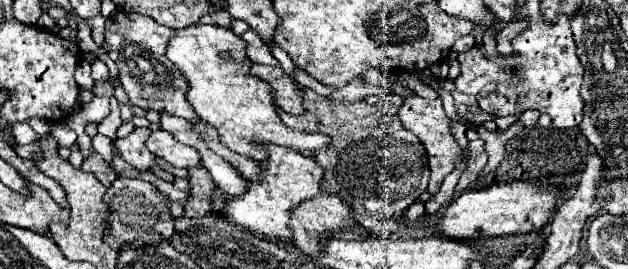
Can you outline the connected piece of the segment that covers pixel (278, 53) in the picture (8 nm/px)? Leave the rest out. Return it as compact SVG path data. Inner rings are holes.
M276 45L276 49L272 49L272 53L274 53L274 57L278 59L278 63L280 63L280 67L284 69L284 71L288 71L288 75L294 75L294 63L290 61L290 57Z

